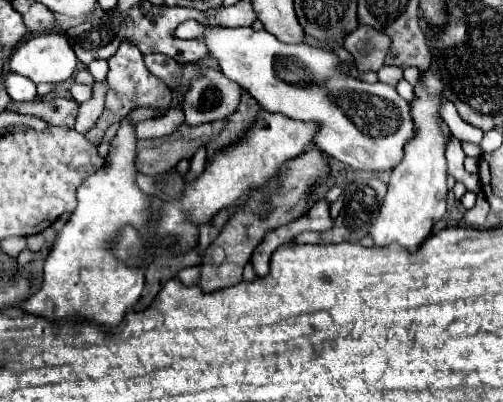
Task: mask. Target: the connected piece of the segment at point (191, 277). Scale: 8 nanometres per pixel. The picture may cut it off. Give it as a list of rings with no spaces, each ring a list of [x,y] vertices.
[[[189,267],[189,269],[181,269],[179,271],[179,279],[185,283],[185,285],[191,285],[191,283],[197,283],[199,281],[199,267]]]

